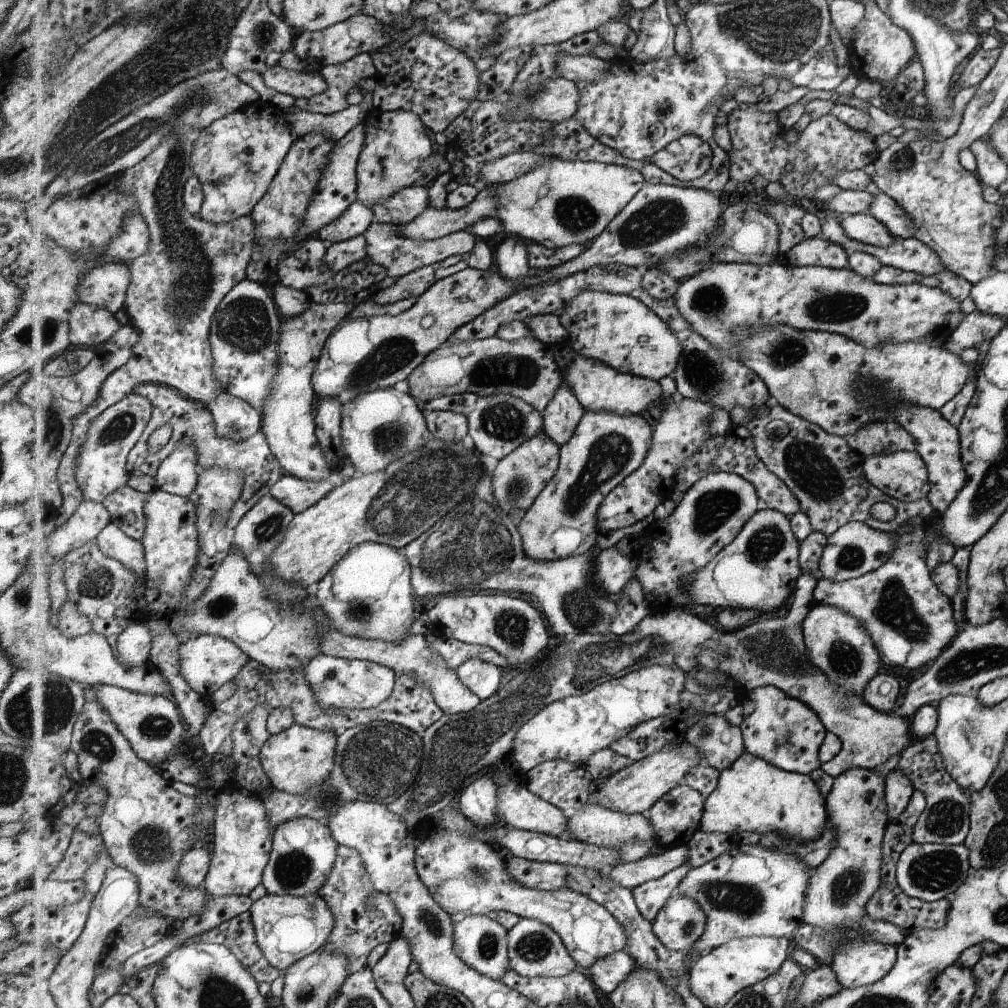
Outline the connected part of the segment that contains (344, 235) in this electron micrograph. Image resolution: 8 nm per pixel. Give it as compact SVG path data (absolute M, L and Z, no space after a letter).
M357 200L335 222L321 228L317 236L329 246L345 242L364 235L375 220L372 208Z

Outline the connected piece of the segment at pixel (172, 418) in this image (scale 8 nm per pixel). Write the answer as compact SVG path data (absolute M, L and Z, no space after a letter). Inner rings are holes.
M153 383L139 384L136 386L134 393L149 398L153 404L153 416L152 421L149 422L148 429L145 429L140 441L133 447L131 454L128 456L129 474L146 474L156 478L163 461L167 460L171 453L179 448L182 441L185 444L195 444L197 452L199 452L197 454L197 468L199 472L207 470L207 468L209 470L211 468L221 468L221 470L241 470L245 474L243 492L241 492L241 498L237 500L237 504L232 510L231 519L227 522L227 528L236 529L241 520L243 520L243 517L263 496L271 492L273 486L285 474L281 463L277 460L276 455L272 453L267 435L262 430L257 432L255 436L251 436L251 438L241 442L236 442L233 438L219 438L217 436L215 418L213 418L213 414L211 414L211 411L208 410L204 403L185 397L176 389L167 385ZM165 424L173 426L173 438L171 438L171 442L161 452L153 454L148 447L149 433L152 430L161 428L161 426L165 426Z

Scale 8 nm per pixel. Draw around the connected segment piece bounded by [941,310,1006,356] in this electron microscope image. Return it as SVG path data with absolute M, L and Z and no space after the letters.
M977 310L966 314L952 333L944 340L943 350L959 355L965 348L974 348L983 340L989 340L1003 328L1006 320L1002 317L991 316Z

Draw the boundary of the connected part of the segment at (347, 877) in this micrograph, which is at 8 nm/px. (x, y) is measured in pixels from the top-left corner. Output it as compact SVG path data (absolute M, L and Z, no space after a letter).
M345 845L339 846L335 866L320 890L332 907L333 914L337 916L337 926L333 928L322 950L345 954L349 958L351 973L368 966L368 958L377 946L401 936L403 918L397 912L395 902L388 894L375 890L369 871L357 850Z

